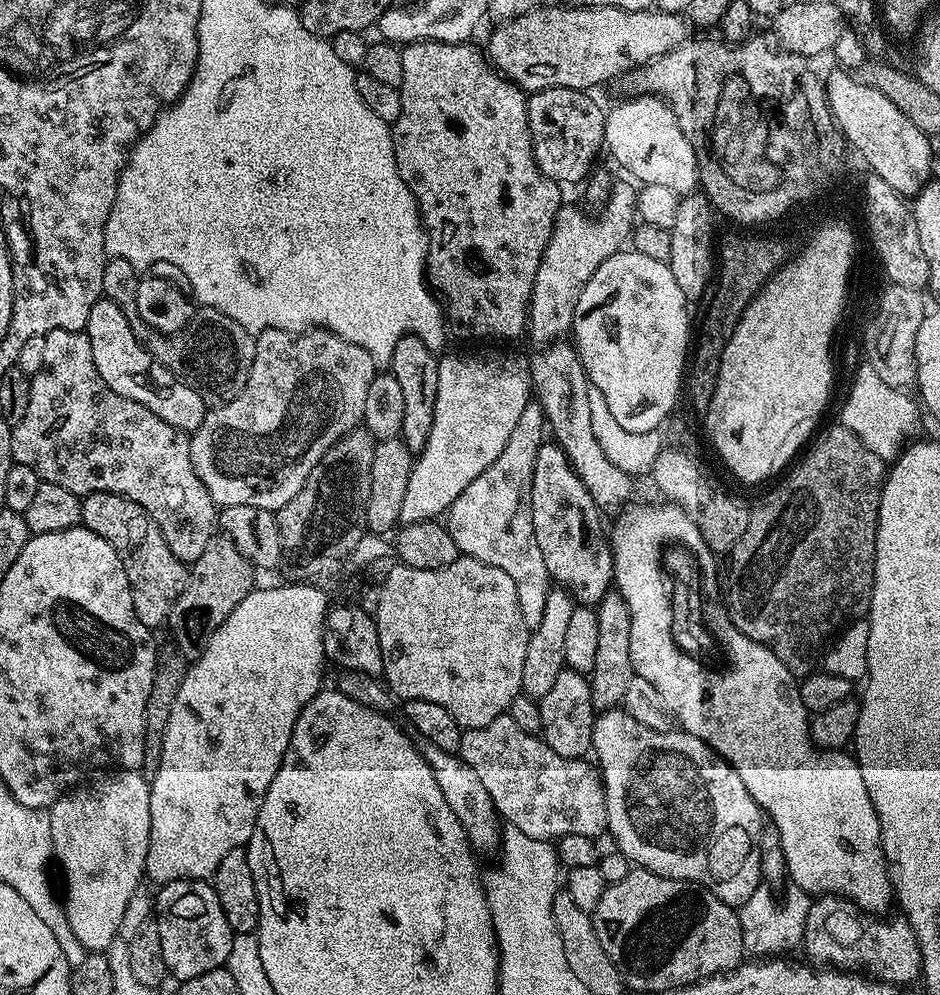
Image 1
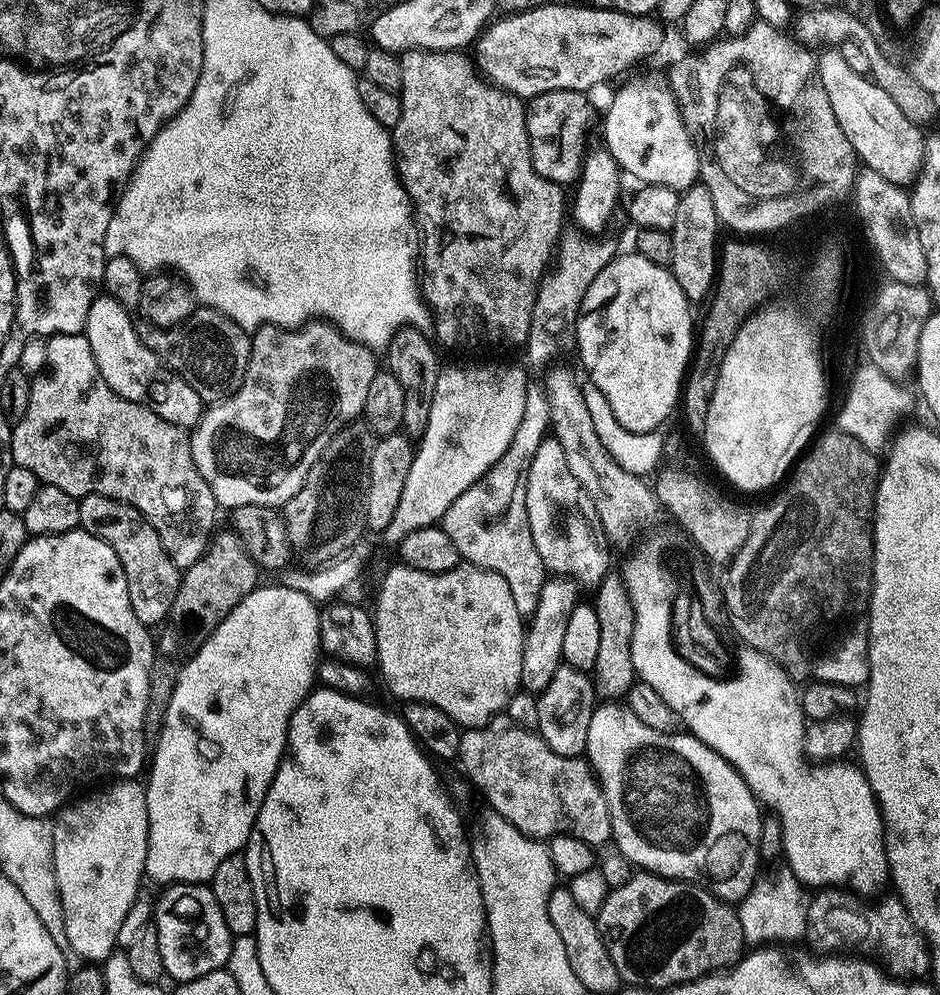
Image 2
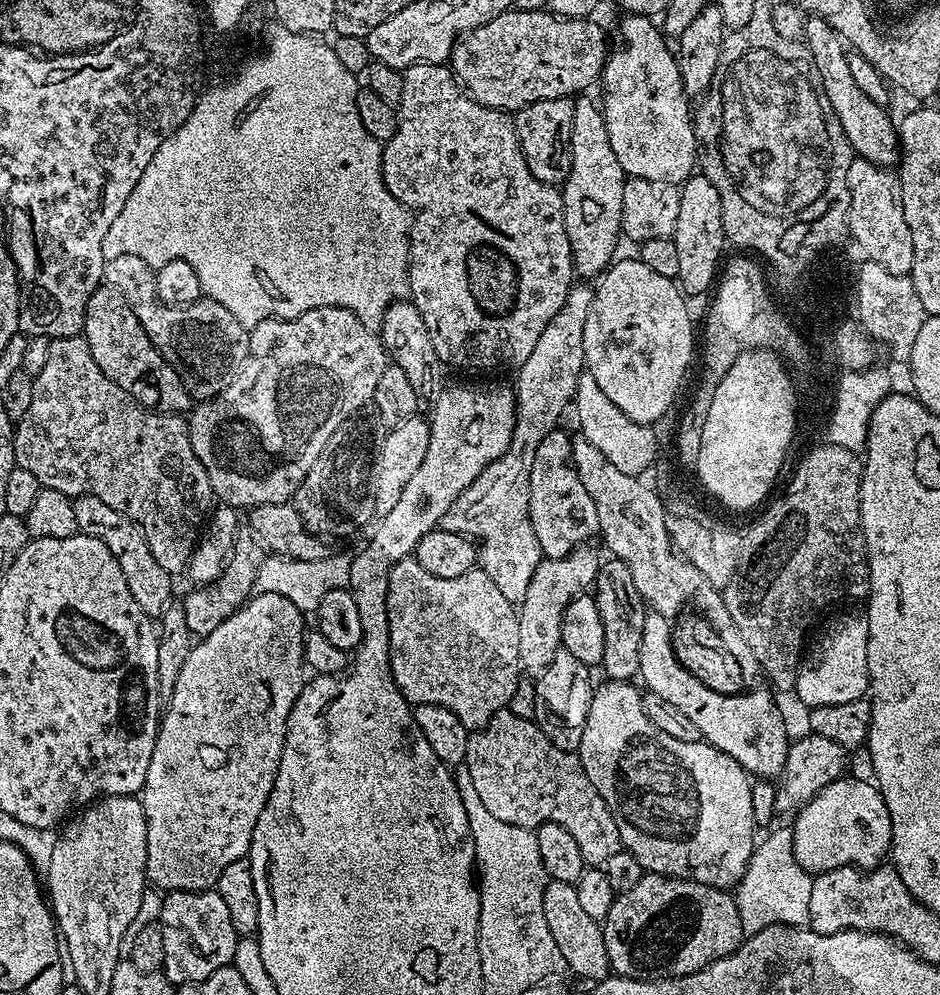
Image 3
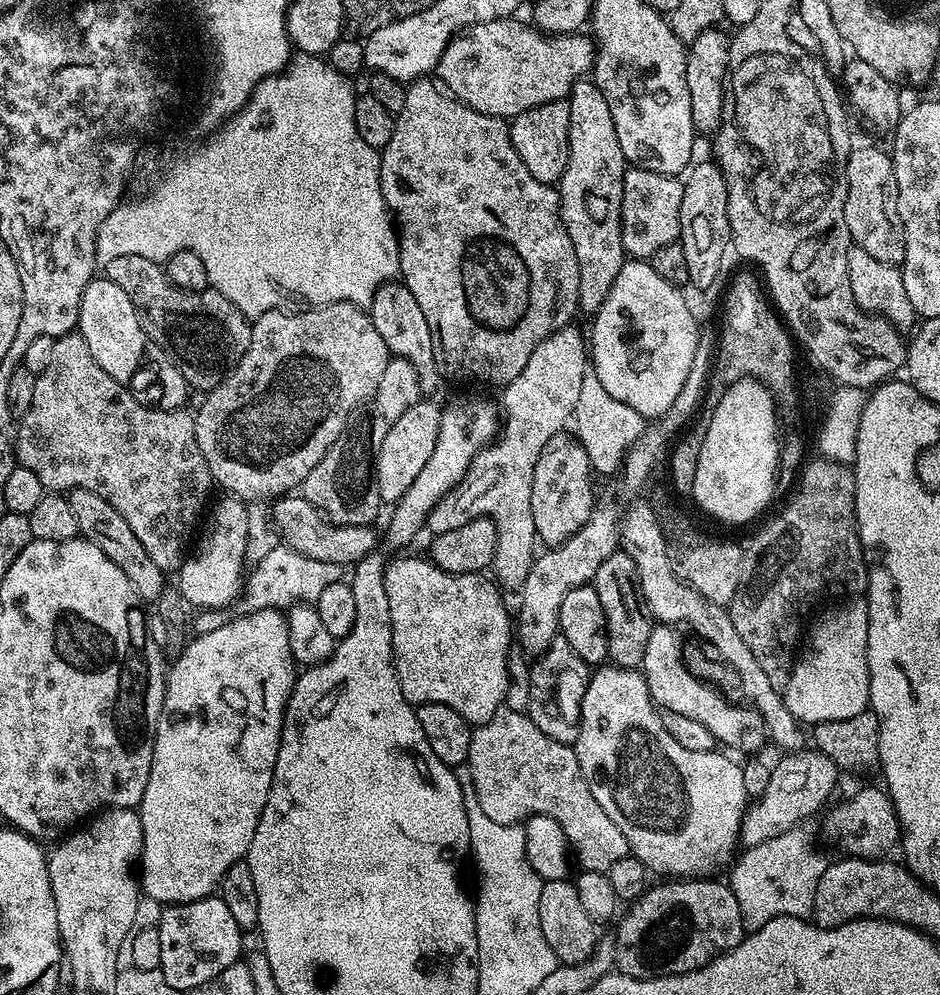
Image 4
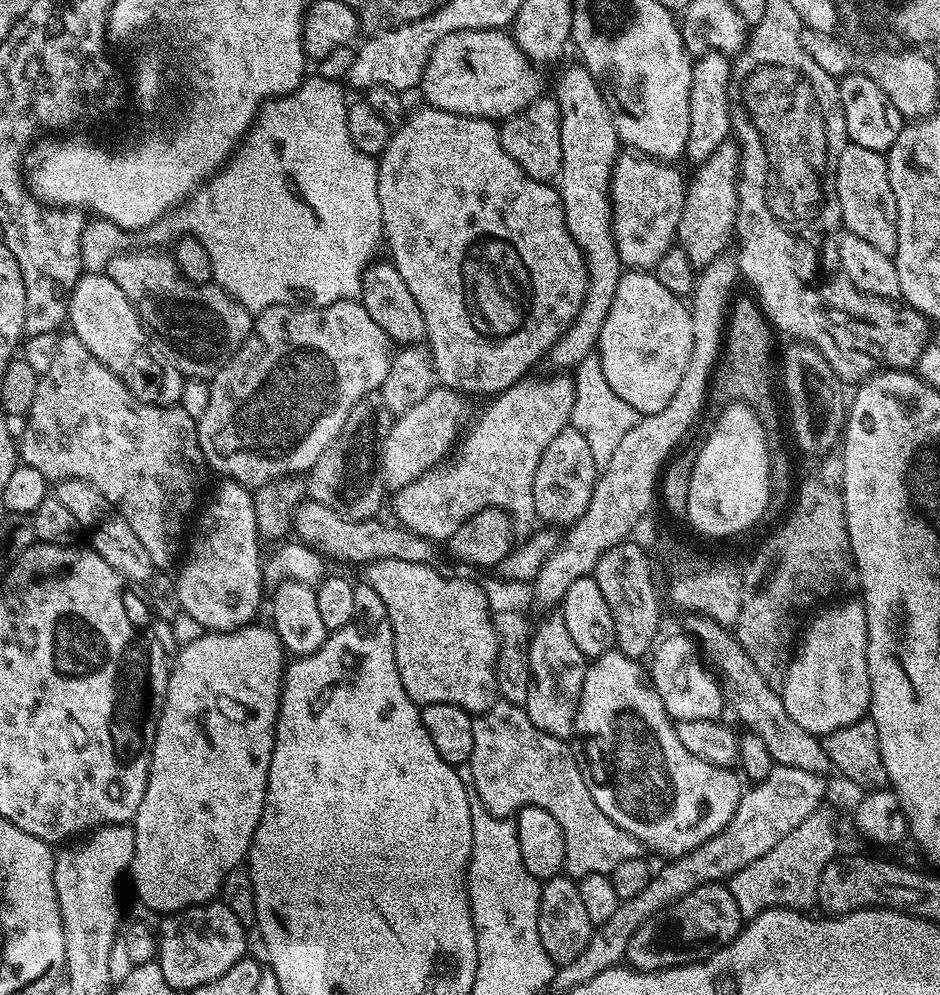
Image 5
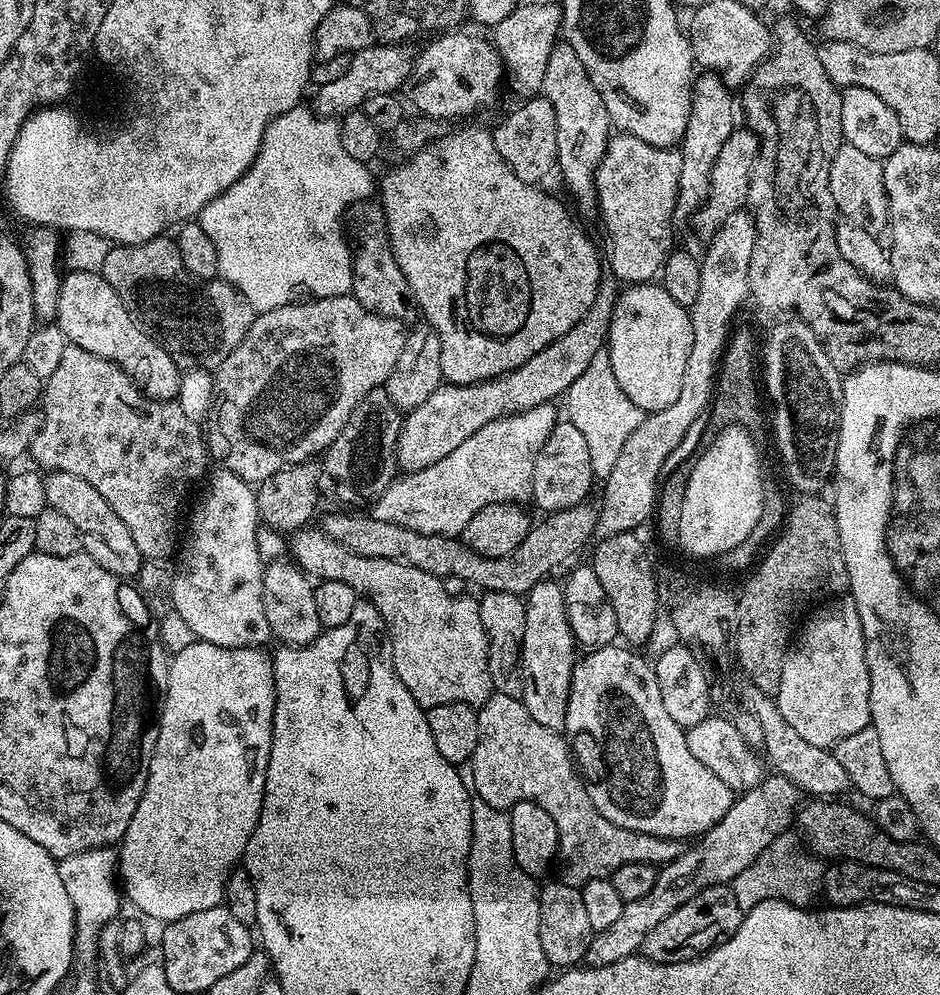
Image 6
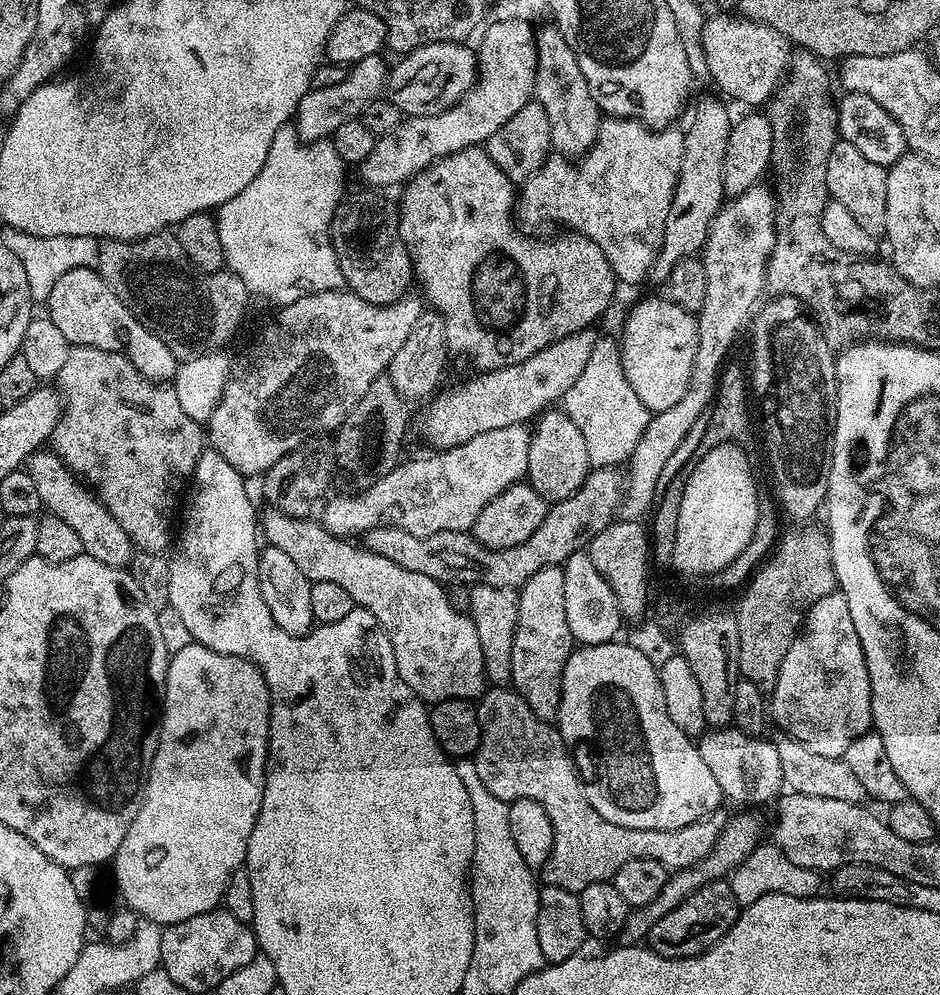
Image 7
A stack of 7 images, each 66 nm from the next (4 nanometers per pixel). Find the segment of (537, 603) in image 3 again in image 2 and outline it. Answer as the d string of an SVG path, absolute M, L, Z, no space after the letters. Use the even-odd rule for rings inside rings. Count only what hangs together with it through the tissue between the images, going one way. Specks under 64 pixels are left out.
M553 575L545 579L540 587L538 604L526 624L524 649L522 650L522 678L520 687L525 692L538 694L546 686L550 686L550 678L554 678L554 670L558 670L563 661L562 642L566 634L566 622L570 618L570 610L581 603L581 585L570 576Z

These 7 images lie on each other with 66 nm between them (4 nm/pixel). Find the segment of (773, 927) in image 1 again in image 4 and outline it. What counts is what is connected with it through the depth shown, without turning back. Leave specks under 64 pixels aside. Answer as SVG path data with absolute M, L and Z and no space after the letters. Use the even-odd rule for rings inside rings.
M805 822L798 828L786 830L786 834L778 834L753 848L747 847L744 853L743 851L739 853L740 861L738 856L735 863L731 865L733 868L730 887L734 898L738 898L738 910L742 910L742 922L748 932L756 932L774 918L793 916L802 920L812 916L818 878L822 878L822 874L828 869L829 861L824 860L822 853L816 852L816 832L810 825L811 823Z

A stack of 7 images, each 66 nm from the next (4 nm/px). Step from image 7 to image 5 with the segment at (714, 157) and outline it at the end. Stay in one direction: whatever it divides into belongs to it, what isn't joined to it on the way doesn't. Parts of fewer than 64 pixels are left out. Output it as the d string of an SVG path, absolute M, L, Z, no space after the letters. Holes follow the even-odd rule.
M707 51L692 65L690 74L690 134L684 147L687 159L693 160L693 165L699 166L722 142L729 139L732 132L732 66L733 61L722 52Z

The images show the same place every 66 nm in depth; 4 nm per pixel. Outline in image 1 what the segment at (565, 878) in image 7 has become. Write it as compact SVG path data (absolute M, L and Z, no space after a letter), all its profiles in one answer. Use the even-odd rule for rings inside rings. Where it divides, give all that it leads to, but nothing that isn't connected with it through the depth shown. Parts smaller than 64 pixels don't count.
M505 714L481 728L461 731L458 755L466 762L466 766L470 766L470 770L474 770L474 774L478 774L482 786L486 786L486 794L490 794L499 819L522 830L522 834L552 842L566 834L600 838L600 835L608 832L604 785L597 769L591 763L588 765L587 759L575 760L562 758L562 754L554 754L554 750L550 750L543 738L526 734L526 730L520 729L514 718Z

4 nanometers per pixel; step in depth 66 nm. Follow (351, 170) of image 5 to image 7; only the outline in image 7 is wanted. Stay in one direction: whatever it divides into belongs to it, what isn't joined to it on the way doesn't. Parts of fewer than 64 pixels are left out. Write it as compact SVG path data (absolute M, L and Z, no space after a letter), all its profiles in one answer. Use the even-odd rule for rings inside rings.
M292 126L282 127L278 134L274 134L270 154L266 154L266 162L258 178L254 178L242 194L221 204L215 213L227 271L240 276L249 293L256 295L257 292L273 300L276 306L283 306L315 292L337 291L344 284L330 231L334 210L346 195L344 171L345 162L338 150L334 150L331 139L305 142Z

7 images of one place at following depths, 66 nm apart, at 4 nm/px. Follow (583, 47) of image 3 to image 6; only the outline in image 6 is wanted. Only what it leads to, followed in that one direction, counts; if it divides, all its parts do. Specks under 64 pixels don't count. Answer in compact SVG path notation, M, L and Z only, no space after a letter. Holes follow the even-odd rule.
M449 30L435 38L429 39L424 49L415 53L412 62L412 75L410 77L410 88L412 84L412 104L417 108L417 113L431 118L433 121L456 120L459 116L472 116L483 108L488 108L500 96L500 83L506 80L504 63L500 55L496 53L495 47L487 39L480 36L467 36L464 30Z

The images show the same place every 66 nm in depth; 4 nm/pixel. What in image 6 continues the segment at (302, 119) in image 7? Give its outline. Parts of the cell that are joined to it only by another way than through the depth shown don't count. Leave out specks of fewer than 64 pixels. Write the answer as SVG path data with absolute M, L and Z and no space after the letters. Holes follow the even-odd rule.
M376 42L372 47L364 48L362 51L355 53L347 69L347 73L341 79L327 83L315 89L316 104L314 103L314 111L321 118L339 118L346 112L355 112L363 105L366 98L370 98L374 94L382 94L383 92L395 93L396 88L405 87L406 81L412 75L413 53L407 52L407 47L401 46L396 42Z

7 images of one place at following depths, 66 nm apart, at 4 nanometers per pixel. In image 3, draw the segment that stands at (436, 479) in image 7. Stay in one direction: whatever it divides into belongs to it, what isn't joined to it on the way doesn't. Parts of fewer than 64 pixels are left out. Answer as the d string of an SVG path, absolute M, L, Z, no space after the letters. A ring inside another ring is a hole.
M580 282L568 293L566 302L558 314L542 330L542 338L534 346L530 358L515 373L516 425L512 441L499 458L492 460L458 498L442 514L439 527L454 534L462 534L478 541L478 564L502 590L506 602L519 606L526 598L530 578L538 570L542 553L538 538L534 538L534 526L530 522L530 466L534 466L534 454L546 434L559 424L564 407L573 403L580 376L585 372L584 331L586 314L592 305L593 289Z

